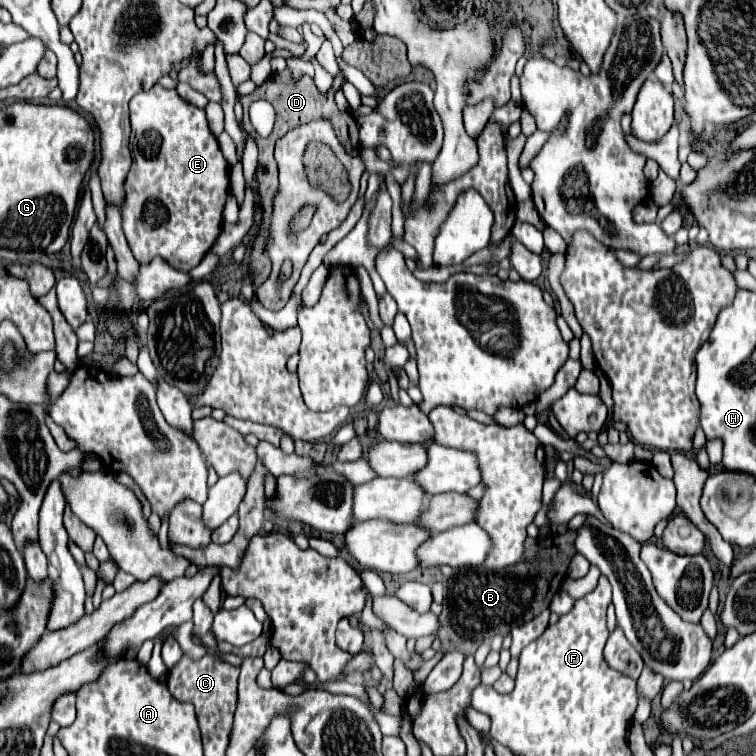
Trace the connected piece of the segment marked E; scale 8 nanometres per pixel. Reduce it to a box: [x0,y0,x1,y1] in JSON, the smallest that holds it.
[121,85,229,271]

